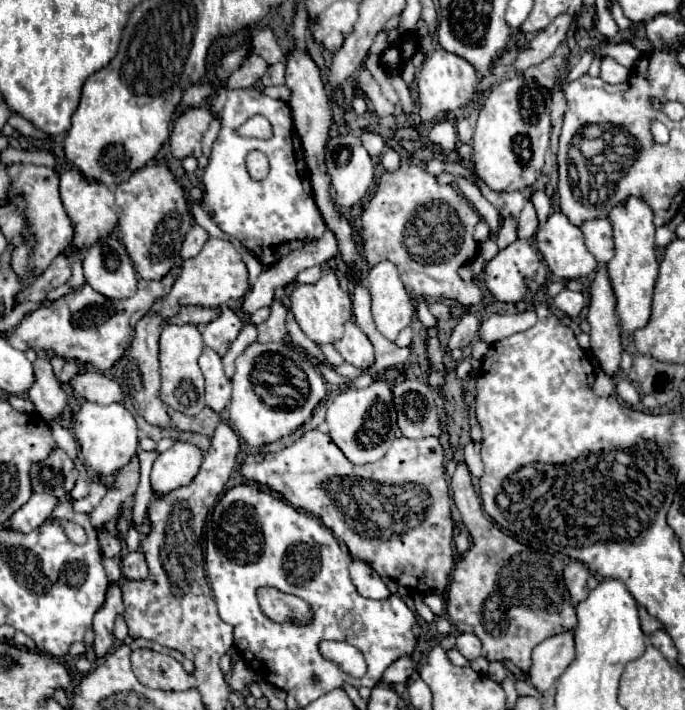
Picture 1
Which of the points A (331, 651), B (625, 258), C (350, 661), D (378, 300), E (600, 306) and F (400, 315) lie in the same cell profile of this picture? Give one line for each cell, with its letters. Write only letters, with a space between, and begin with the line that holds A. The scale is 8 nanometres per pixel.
A C
B
D F
E

